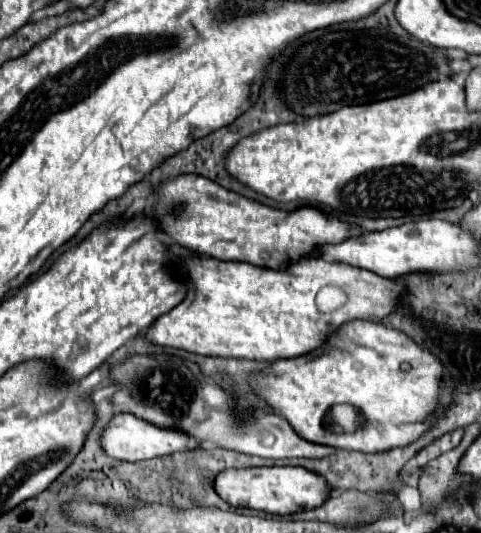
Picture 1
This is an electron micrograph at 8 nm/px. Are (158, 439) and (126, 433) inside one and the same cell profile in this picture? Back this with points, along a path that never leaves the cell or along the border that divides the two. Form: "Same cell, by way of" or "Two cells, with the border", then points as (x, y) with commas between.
Same cell, by way of (141, 439)

